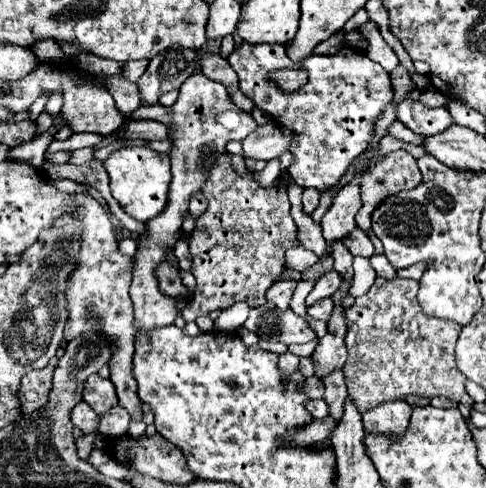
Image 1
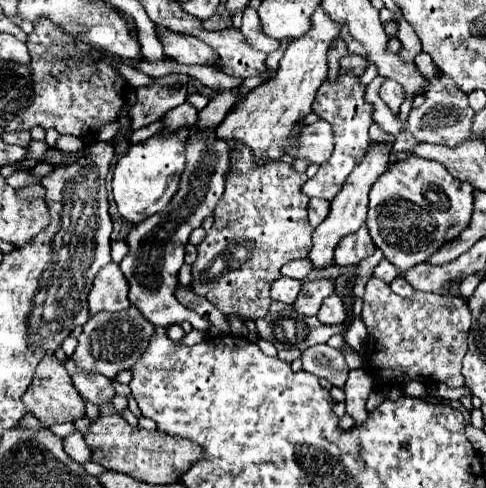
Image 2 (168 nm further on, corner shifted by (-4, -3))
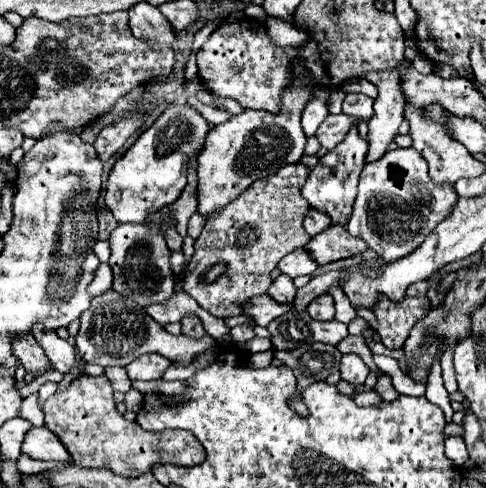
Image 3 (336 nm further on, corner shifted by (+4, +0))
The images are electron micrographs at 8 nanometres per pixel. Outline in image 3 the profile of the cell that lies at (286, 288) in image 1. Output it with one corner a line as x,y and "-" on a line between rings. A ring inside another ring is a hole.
280,274
268,288
268,296
274,298
278,304
290,304
294,300
294,294
296,294
294,282
292,282
292,278
288,278
284,274

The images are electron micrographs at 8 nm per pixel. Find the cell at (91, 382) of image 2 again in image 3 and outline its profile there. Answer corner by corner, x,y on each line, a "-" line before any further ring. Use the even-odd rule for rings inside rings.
34,324
30,328
32,336
36,338
36,342
44,348
46,356
50,358
52,366
62,372
62,374
68,374
74,366
76,366
76,356
74,356
74,346
68,344
66,340
58,338
56,330
48,330
44,324

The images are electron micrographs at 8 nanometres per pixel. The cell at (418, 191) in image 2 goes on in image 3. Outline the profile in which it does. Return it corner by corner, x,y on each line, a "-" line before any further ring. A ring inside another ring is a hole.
396,148
386,152
380,160
364,166
354,212
346,228
352,236
362,238
368,248
382,256
382,260
394,262
424,242
424,236
428,236
452,212
456,198
458,194
452,186
438,188
428,178
428,166
416,150

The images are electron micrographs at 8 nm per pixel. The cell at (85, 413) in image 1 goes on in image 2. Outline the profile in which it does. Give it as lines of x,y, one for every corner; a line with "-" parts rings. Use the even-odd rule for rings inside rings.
48,355
40,361
40,365
36,367
32,385
28,387
28,391
22,397
22,403
24,403
26,411
32,413
36,419
40,419
46,427
52,427
56,423
74,423
86,415
84,399
80,397
80,393
76,393
68,371
54,355

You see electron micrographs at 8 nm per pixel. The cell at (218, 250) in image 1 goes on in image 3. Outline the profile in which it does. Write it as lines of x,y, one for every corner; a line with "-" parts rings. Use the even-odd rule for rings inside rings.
300,160
278,170
272,178
264,178
250,186
232,206
210,214
196,240
196,254
186,270
184,290
212,316
228,318
240,314
240,302
256,294
264,294
272,284
270,272
278,262
310,242
302,222
310,212
300,186
306,182
310,168

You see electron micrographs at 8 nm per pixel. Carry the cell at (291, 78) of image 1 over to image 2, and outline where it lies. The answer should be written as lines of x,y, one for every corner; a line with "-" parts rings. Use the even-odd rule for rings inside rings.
318,7
312,15
312,27
310,31
292,41
280,59
278,71
268,77
262,85
248,91
244,97
236,101
236,105
230,109
226,119
218,125
220,137
232,137
232,141
244,141
252,147
252,159
270,159
278,161
284,153
280,153
280,137
288,137
288,133
296,133
292,125
310,113
310,105
316,97
316,91
320,83
328,75
328,63
326,53
330,43
340,35
342,23
336,23
330,19
330,15

